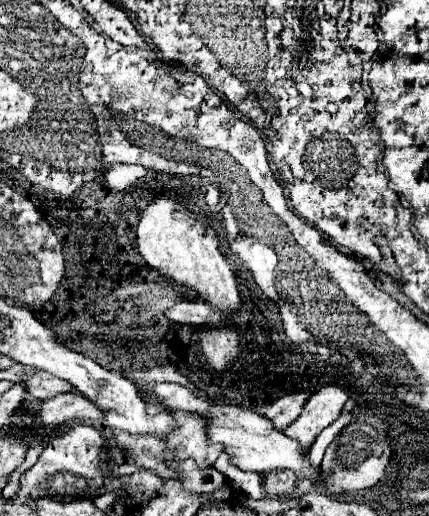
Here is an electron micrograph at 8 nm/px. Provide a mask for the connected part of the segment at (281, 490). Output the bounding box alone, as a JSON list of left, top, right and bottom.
[263,470,297,498]

